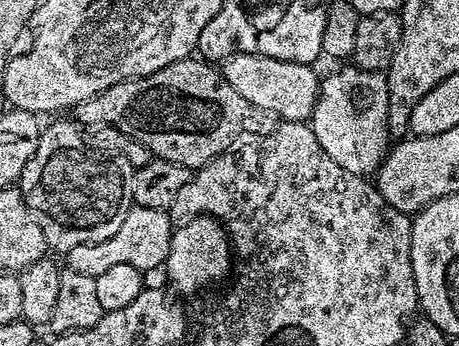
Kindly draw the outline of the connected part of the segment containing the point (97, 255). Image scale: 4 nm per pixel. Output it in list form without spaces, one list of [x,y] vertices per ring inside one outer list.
[[[135,206],[128,210],[124,226],[104,242],[92,242],[84,246],[72,246],[64,254],[65,267],[78,274],[96,277],[104,274],[112,266],[136,266],[143,274],[150,274],[153,268],[161,269],[170,253],[170,243],[175,225],[170,219],[169,211],[148,206]]]

